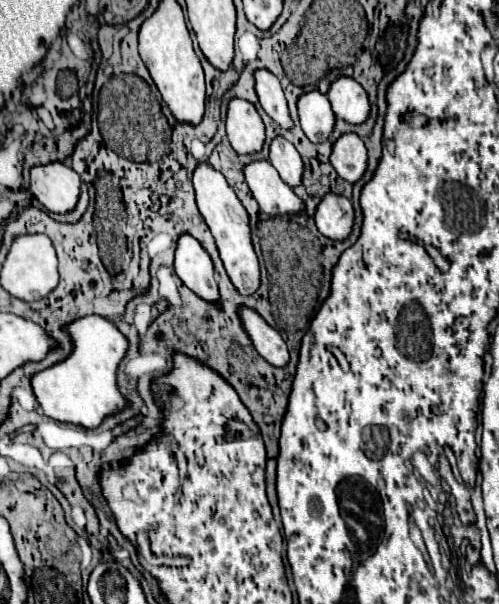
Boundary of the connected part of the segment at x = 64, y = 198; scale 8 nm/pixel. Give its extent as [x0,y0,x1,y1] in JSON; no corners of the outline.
[30,164,80,214]

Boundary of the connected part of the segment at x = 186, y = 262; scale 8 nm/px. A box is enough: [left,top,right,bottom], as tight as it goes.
[174,234,220,304]

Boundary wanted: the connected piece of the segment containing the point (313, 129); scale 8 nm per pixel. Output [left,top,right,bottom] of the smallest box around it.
[298,90,336,144]

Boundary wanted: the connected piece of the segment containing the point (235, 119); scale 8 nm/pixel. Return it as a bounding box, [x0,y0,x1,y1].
[226,98,266,154]

